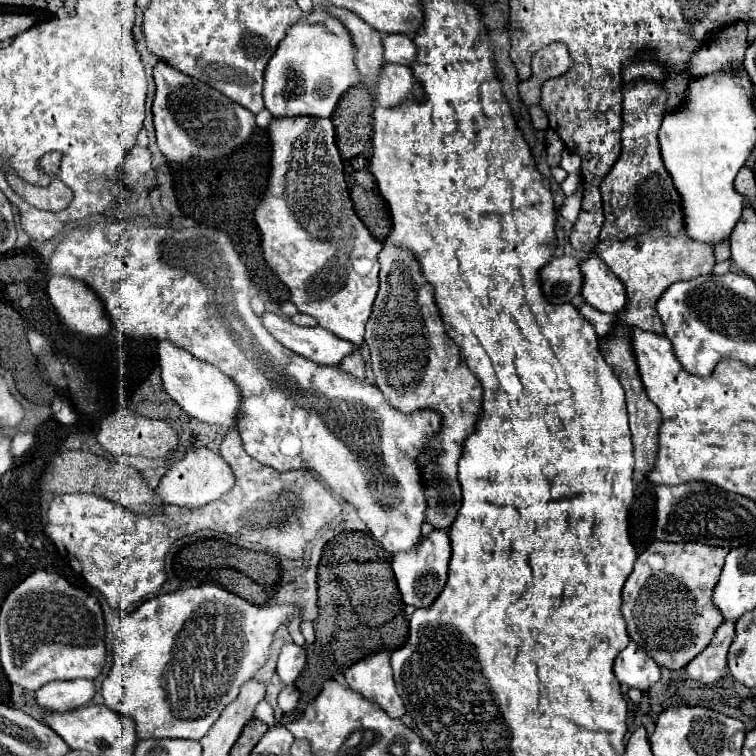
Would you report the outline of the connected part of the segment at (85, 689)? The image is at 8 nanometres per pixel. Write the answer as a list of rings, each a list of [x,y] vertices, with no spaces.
[[[70,680],[70,682],[48,682],[36,690],[36,704],[42,710],[66,712],[88,704],[94,696],[92,680]]]

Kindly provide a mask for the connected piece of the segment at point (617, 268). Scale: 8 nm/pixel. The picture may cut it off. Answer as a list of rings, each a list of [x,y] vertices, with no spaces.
[[[634,80],[628,86],[632,88],[622,88],[622,154],[600,184],[606,222],[600,230],[596,254],[622,280],[628,294],[628,306],[618,314],[618,326],[632,324],[640,330],[662,334],[662,322],[656,314],[656,302],[662,292],[678,280],[710,274],[716,258],[714,246],[700,244],[684,232],[680,194],[676,194],[660,156],[658,130],[664,118],[664,88],[648,80]]]

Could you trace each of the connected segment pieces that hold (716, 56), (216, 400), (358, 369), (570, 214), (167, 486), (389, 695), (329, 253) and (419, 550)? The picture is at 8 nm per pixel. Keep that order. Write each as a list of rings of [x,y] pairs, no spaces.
[[[736,22],[728,26],[720,40],[706,44],[692,56],[688,64],[688,72],[692,76],[704,76],[716,72],[720,66],[724,66],[724,70],[740,68],[744,60],[744,52],[748,48],[746,32],[748,32],[746,22]]]
[[[162,340],[158,350],[158,366],[162,370],[162,382],[168,396],[178,402],[178,406],[192,418],[198,418],[208,424],[226,426],[232,428],[236,424],[238,416],[238,404],[240,394],[228,376],[224,376],[216,366],[196,360],[190,352],[184,352],[182,348],[176,348],[172,342]]]
[[[356,348],[356,352],[352,352],[352,356],[346,356],[344,360],[342,360],[342,364],[340,364],[346,372],[350,372],[350,374],[354,374],[354,376],[358,376],[360,380],[362,378],[366,378],[366,370],[364,370],[364,360],[362,360],[362,354],[360,354],[360,350]]]
[[[582,186],[576,190],[574,196],[566,198],[566,202],[560,208],[560,216],[574,224],[578,220],[578,214],[580,214],[580,202],[582,202]]]
[[[208,448],[190,450],[180,462],[176,462],[160,480],[156,494],[164,504],[178,508],[200,508],[212,500],[218,500],[222,494],[230,492],[234,486],[234,474],[230,466]]]
[[[378,650],[344,670],[344,678],[348,686],[360,692],[364,698],[380,704],[392,718],[402,718],[406,714],[404,702],[396,690],[392,668],[390,668],[390,652]]]
[[[296,116],[296,118],[272,118],[270,126],[270,140],[272,140],[272,174],[268,178],[268,186],[264,192],[264,198],[260,200],[260,204],[254,210],[254,220],[260,228],[262,234],[262,250],[264,250],[264,260],[268,262],[268,266],[276,272],[276,276],[288,286],[290,294],[292,294],[292,302],[296,304],[296,308],[308,316],[314,316],[318,320],[318,324],[322,328],[326,328],[328,332],[352,342],[352,344],[362,344],[364,342],[364,324],[370,318],[372,312],[372,304],[378,292],[378,254],[382,250],[382,244],[378,240],[372,238],[372,234],[368,232],[368,228],[362,224],[362,220],[356,216],[354,212],[354,204],[348,196],[348,188],[346,188],[346,180],[344,180],[344,164],[340,158],[340,150],[336,146],[336,138],[334,138],[334,126],[330,118],[314,118],[314,116]]]
[[[432,530],[408,552],[398,552],[392,558],[392,570],[394,570],[404,604],[414,606],[414,608],[428,608],[438,598],[438,594],[442,592],[446,584],[448,562],[450,562],[448,530]]]

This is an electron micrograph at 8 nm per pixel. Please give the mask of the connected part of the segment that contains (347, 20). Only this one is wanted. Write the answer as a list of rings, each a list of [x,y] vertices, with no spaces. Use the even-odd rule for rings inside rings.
[[[332,4],[326,6],[328,14],[338,18],[344,28],[352,36],[352,44],[356,48],[356,68],[366,76],[366,86],[372,86],[372,80],[378,78],[378,72],[384,64],[382,58],[382,34],[376,32],[372,26],[364,24],[364,20],[358,20],[358,16],[352,16],[352,12],[342,12],[342,8],[332,8]]]

